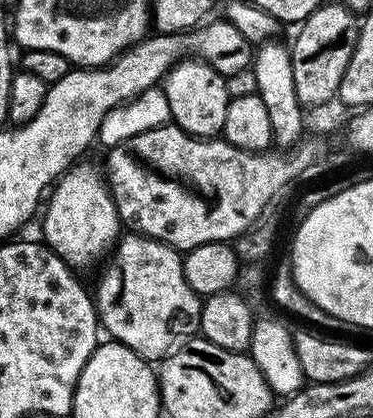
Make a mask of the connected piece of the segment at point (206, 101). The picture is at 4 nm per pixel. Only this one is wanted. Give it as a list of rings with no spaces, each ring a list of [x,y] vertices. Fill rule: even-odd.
[[[182,58],[165,73],[163,87],[169,118],[183,131],[192,136],[217,138],[223,133],[223,122],[227,122],[227,106],[231,99],[230,81],[216,72],[206,60]]]

